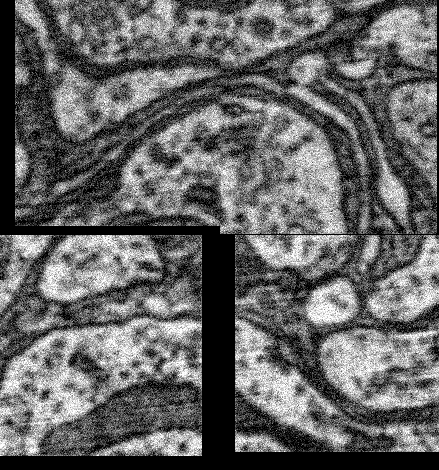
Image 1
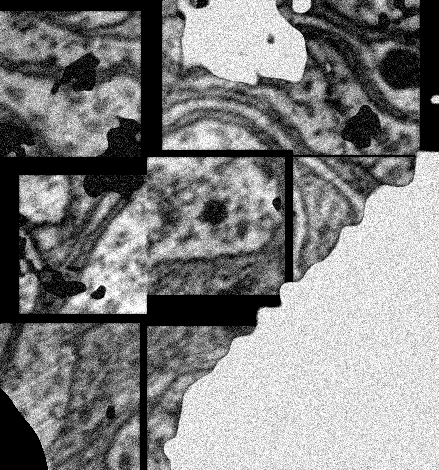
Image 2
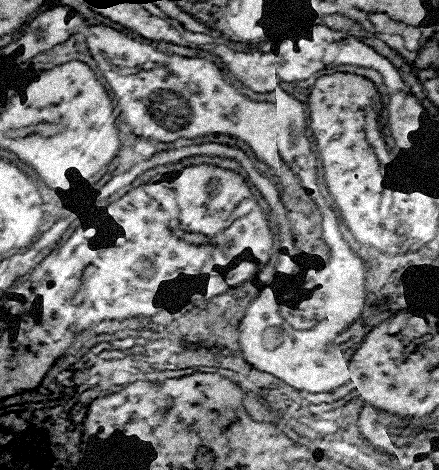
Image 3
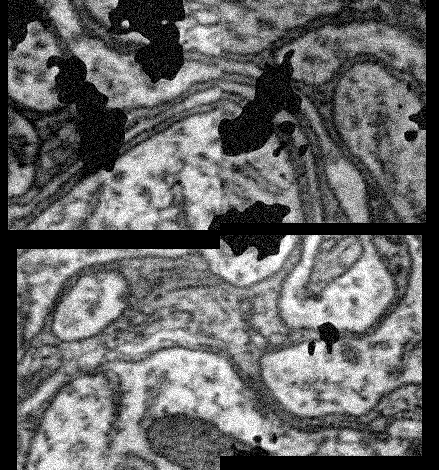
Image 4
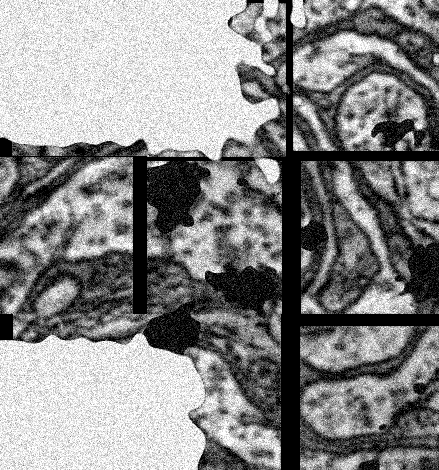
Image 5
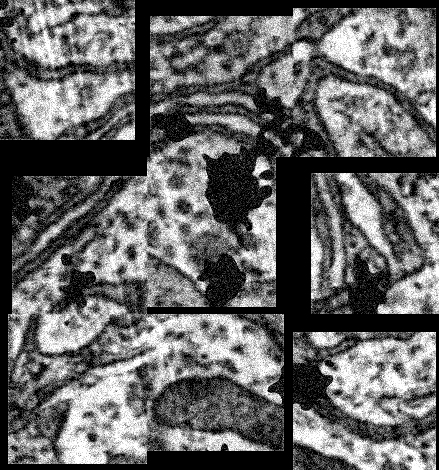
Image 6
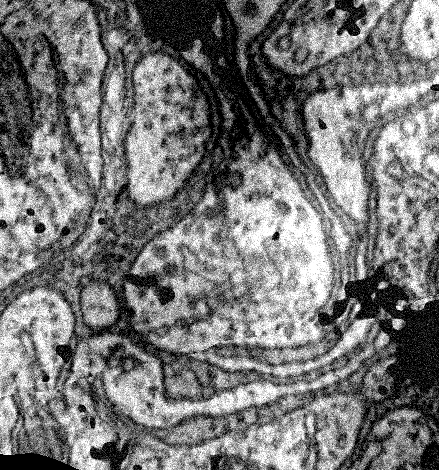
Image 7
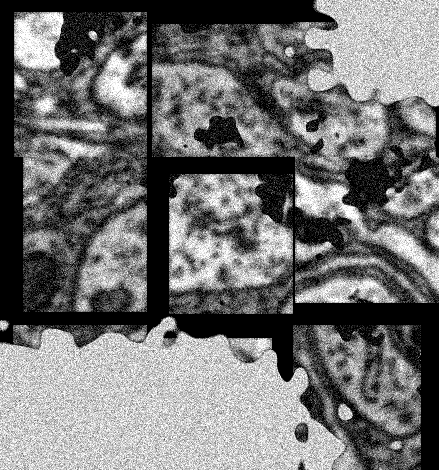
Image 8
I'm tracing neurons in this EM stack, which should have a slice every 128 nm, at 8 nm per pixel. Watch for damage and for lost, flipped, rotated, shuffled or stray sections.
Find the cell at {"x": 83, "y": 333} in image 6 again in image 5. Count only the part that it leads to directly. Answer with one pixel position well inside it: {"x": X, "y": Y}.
{"x": 57, "y": 297}

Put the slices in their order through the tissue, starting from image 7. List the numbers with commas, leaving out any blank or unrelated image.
7, 1, 6, 4, 5, 2, 8, 3

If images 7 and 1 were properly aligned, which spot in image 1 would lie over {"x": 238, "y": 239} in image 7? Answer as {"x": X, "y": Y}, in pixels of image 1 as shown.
{"x": 231, "y": 187}

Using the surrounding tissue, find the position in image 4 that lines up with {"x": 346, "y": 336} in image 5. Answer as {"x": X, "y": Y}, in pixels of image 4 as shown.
{"x": 321, "y": 309}

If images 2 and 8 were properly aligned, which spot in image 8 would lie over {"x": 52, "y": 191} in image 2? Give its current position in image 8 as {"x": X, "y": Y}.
{"x": 355, "y": 134}

